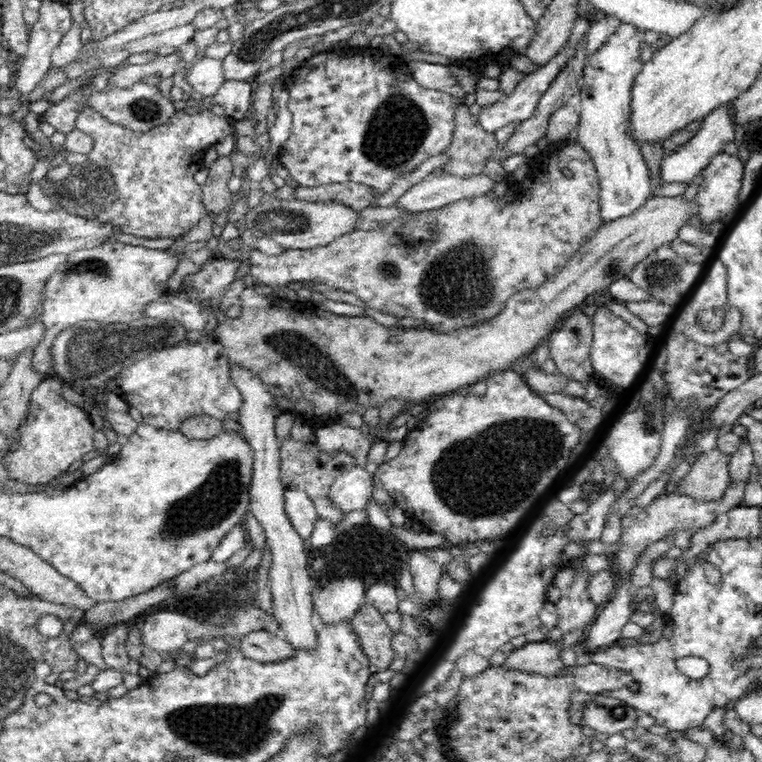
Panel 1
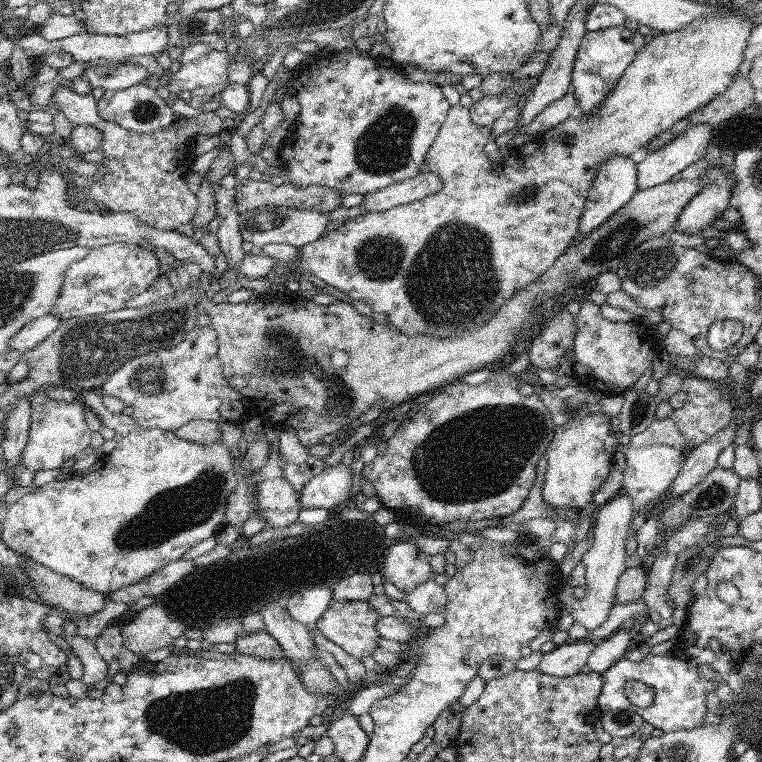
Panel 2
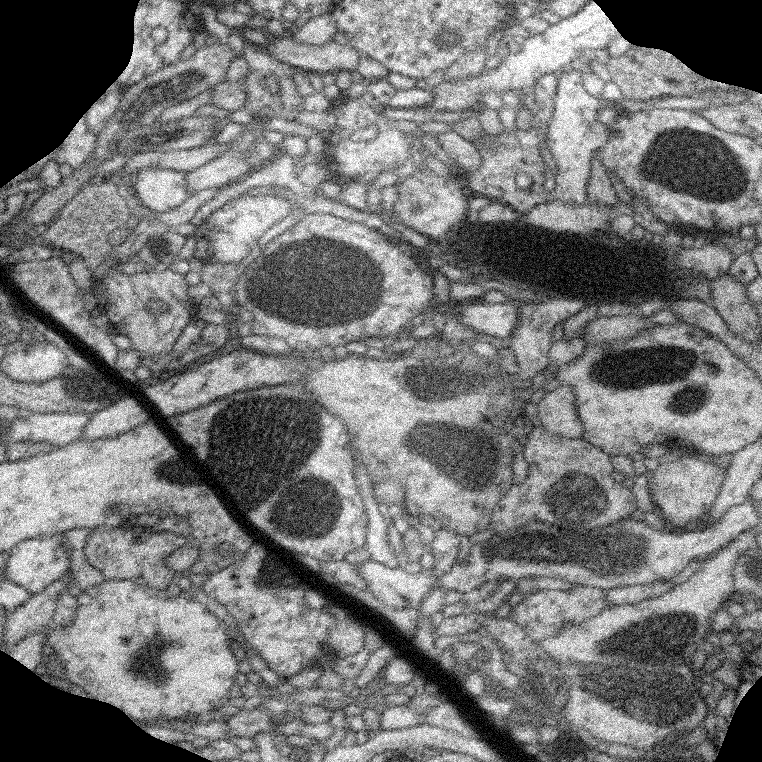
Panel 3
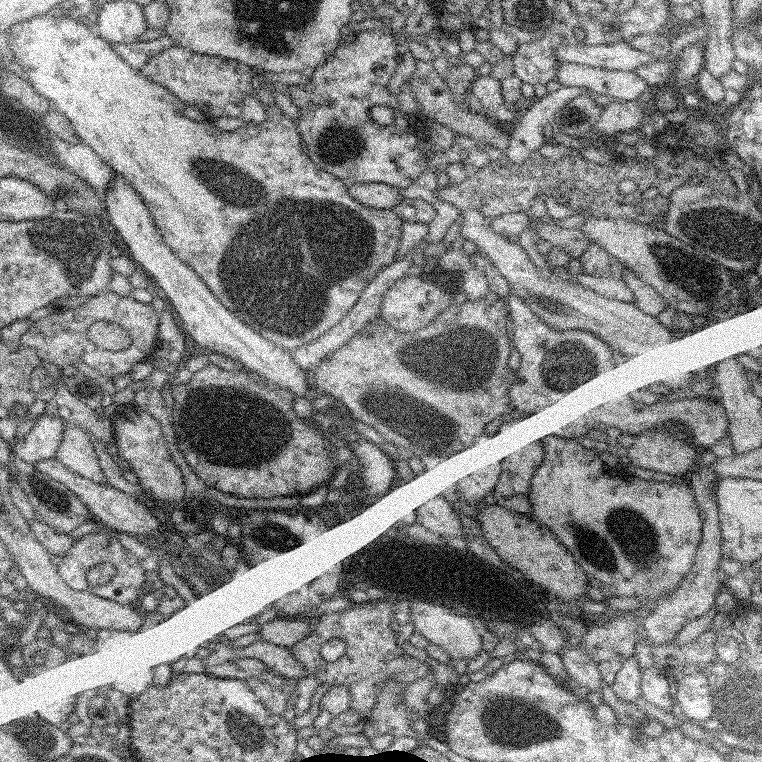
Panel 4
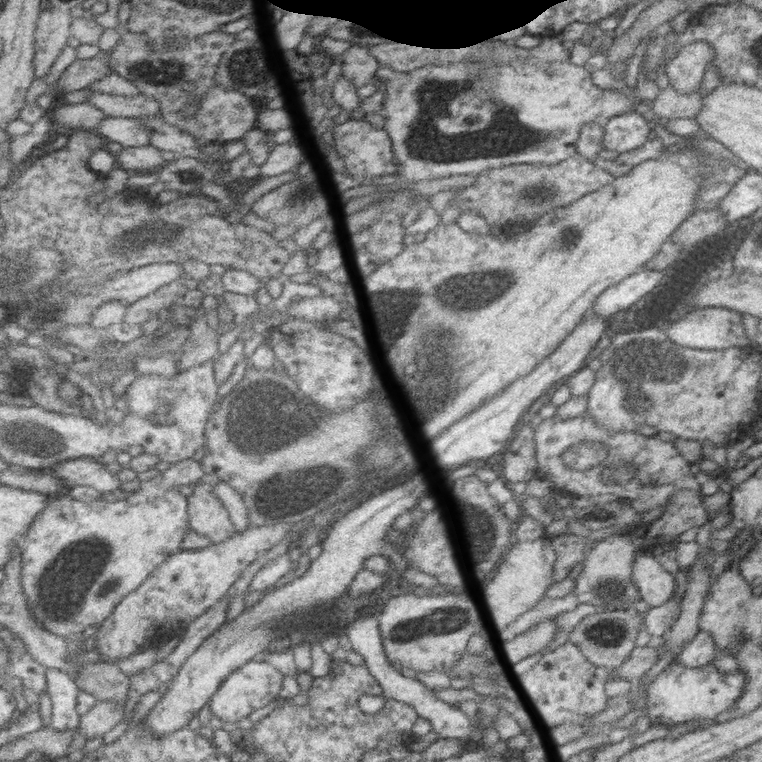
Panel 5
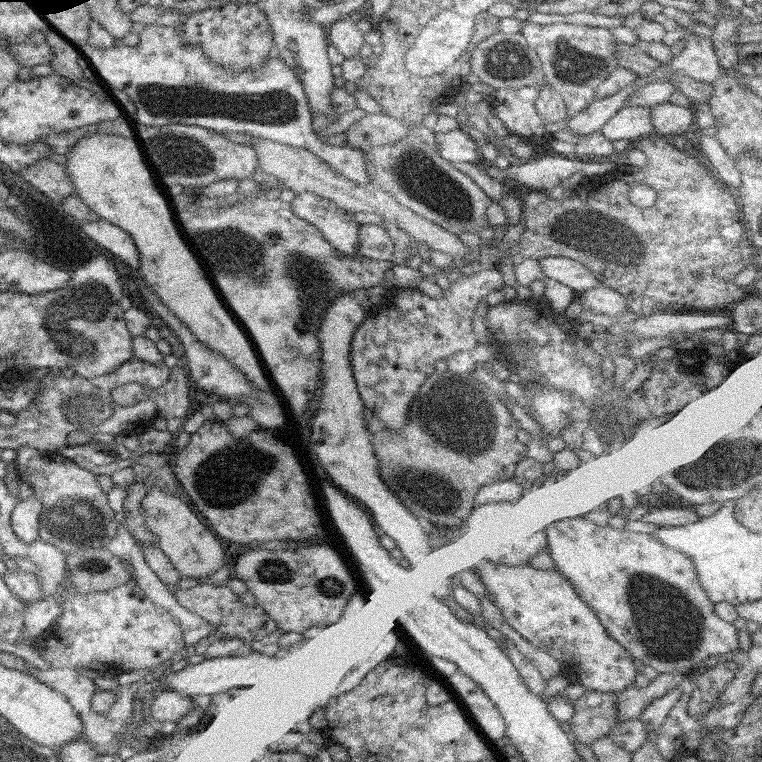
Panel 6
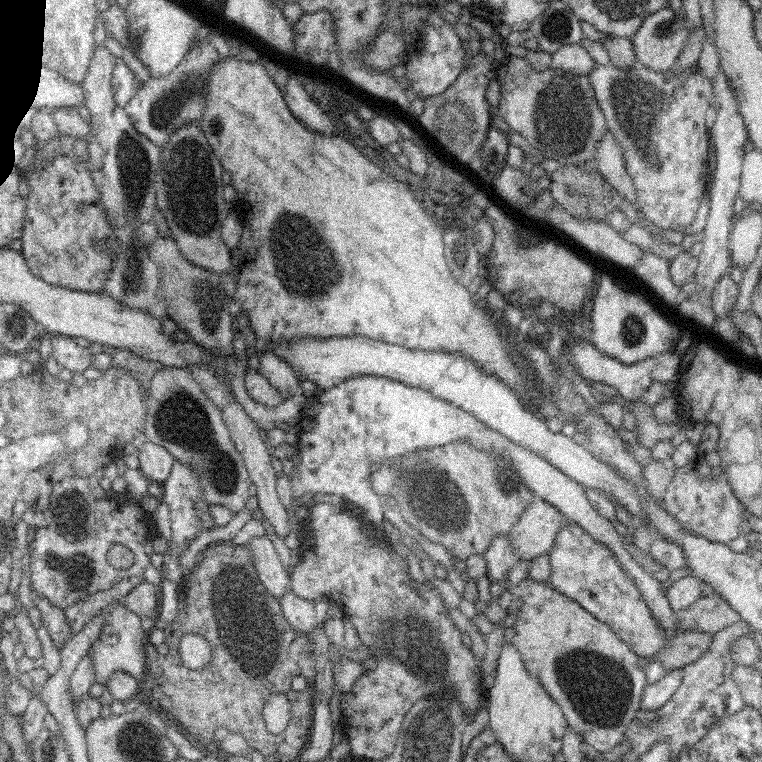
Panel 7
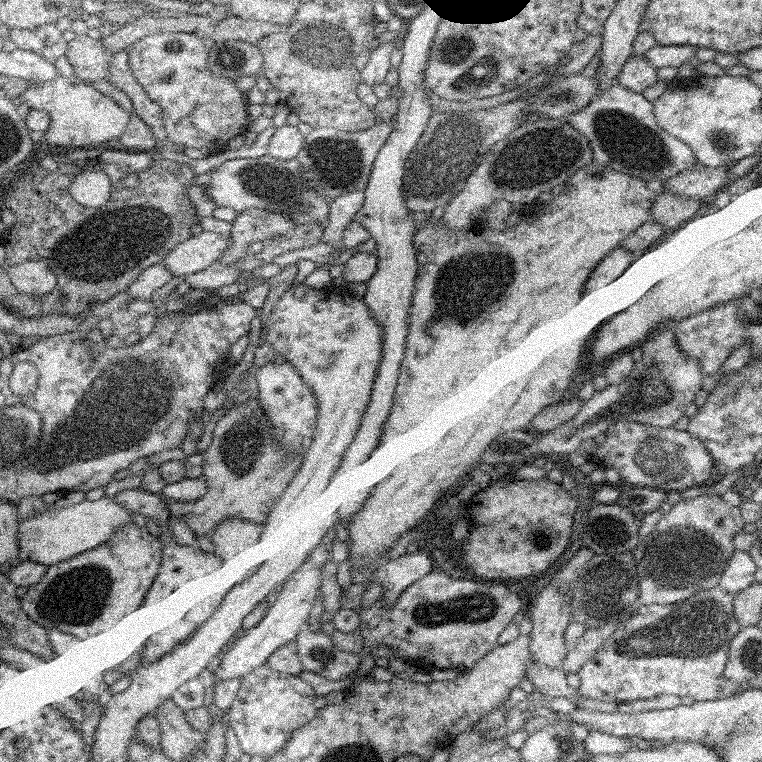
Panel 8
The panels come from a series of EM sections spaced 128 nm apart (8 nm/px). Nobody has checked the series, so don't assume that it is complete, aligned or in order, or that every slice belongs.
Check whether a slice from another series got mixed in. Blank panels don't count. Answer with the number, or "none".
none

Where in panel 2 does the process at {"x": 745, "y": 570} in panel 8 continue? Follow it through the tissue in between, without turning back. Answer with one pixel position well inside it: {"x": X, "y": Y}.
{"x": 649, "y": 473}

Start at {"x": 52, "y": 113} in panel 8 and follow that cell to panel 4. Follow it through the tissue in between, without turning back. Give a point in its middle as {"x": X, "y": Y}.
{"x": 627, "y": 86}

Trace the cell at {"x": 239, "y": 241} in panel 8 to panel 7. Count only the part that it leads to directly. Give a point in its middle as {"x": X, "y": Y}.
{"x": 179, "y": 414}

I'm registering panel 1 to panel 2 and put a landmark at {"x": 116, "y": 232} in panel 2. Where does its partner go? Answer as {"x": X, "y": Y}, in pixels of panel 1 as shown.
{"x": 120, "y": 234}

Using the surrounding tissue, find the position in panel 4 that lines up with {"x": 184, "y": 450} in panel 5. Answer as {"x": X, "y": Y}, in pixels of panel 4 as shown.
{"x": 541, "y": 400}

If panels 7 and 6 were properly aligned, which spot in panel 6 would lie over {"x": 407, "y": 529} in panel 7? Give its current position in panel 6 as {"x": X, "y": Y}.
{"x": 501, "y": 402}

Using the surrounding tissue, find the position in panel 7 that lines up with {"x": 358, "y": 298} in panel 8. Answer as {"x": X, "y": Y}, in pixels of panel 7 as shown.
{"x": 315, "y": 386}

